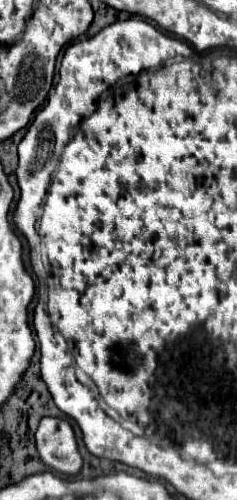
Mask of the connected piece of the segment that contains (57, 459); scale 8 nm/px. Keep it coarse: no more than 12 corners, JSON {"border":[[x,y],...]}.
{"border":[[43,418],[35,434],[45,466],[75,476],[81,454],[67,420]]}

